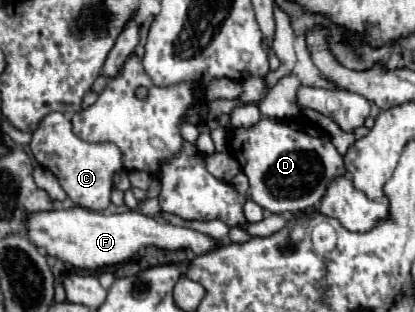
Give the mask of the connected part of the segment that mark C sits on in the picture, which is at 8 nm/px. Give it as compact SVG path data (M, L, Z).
M50 112L36 128L32 142L30 142L30 150L36 162L48 168L60 180L68 198L76 206L98 210L98 212L108 208L110 192L114 188L112 178L118 170L122 170L122 156L114 144L84 142L72 132L72 122L62 112Z

